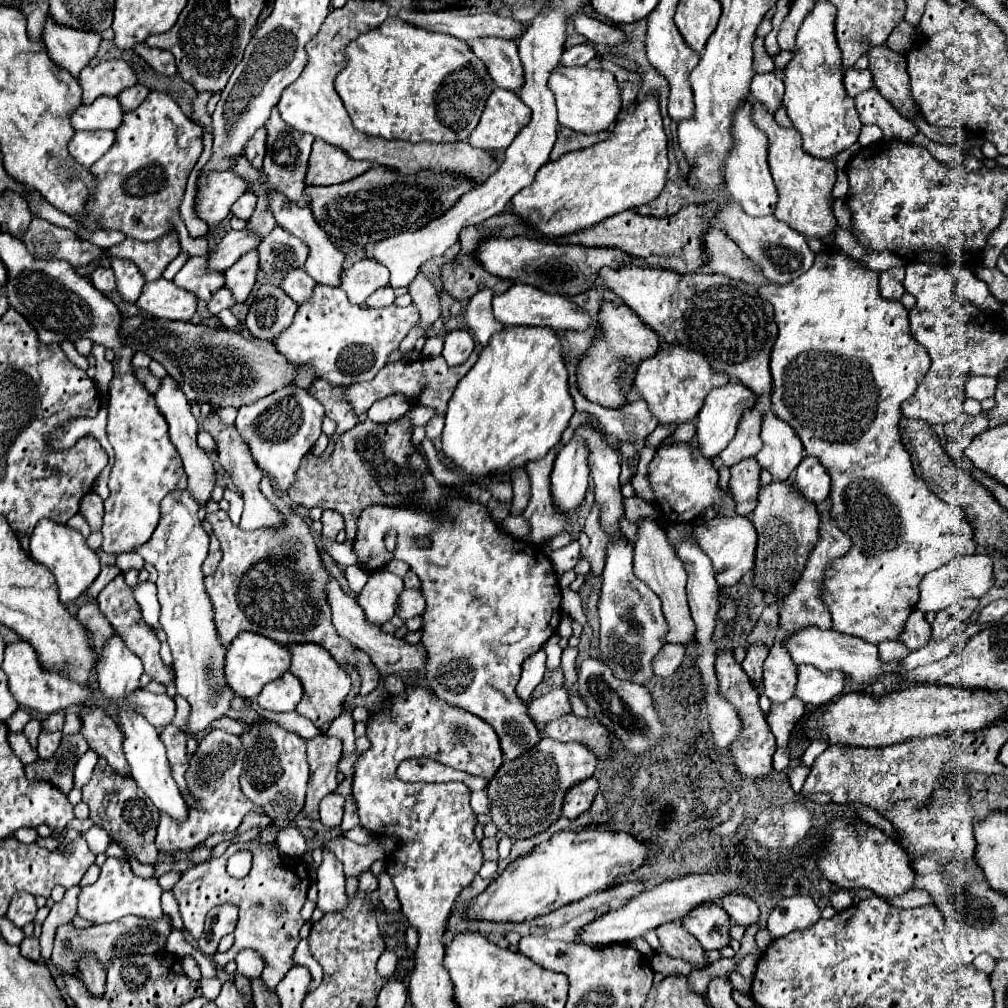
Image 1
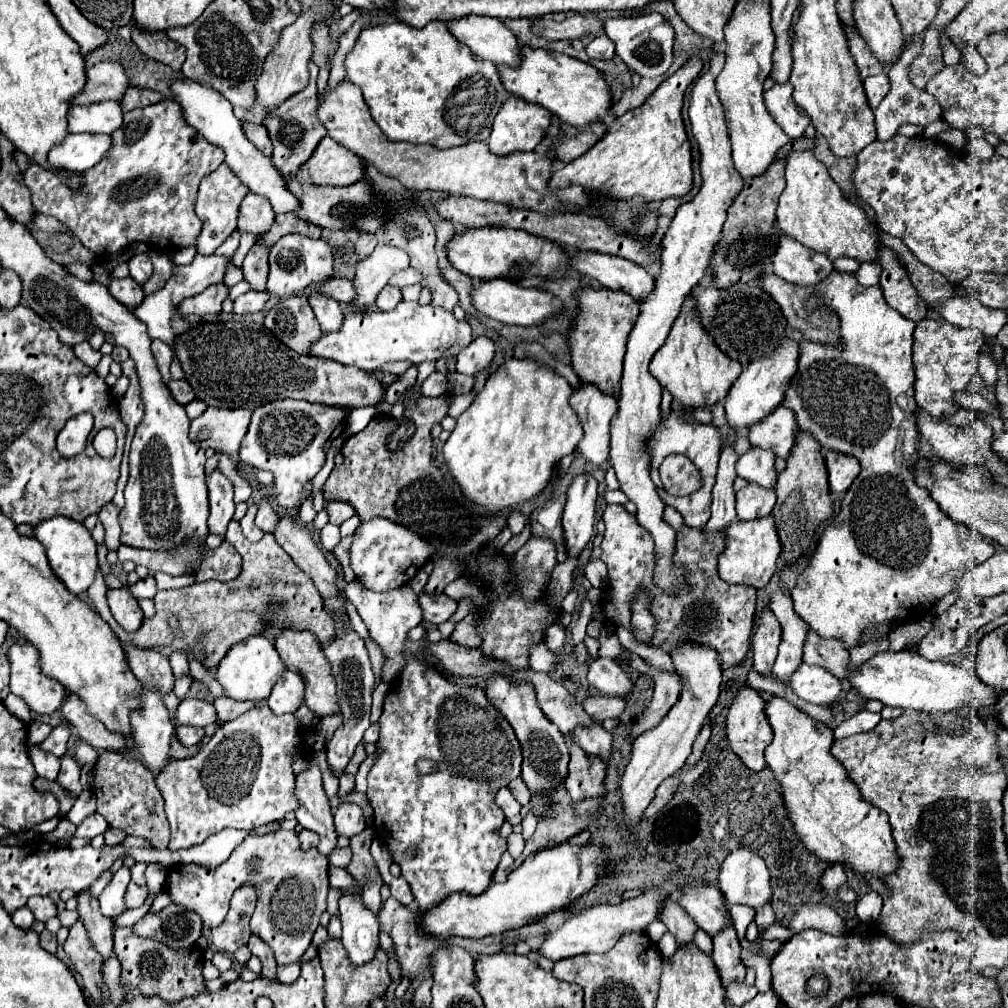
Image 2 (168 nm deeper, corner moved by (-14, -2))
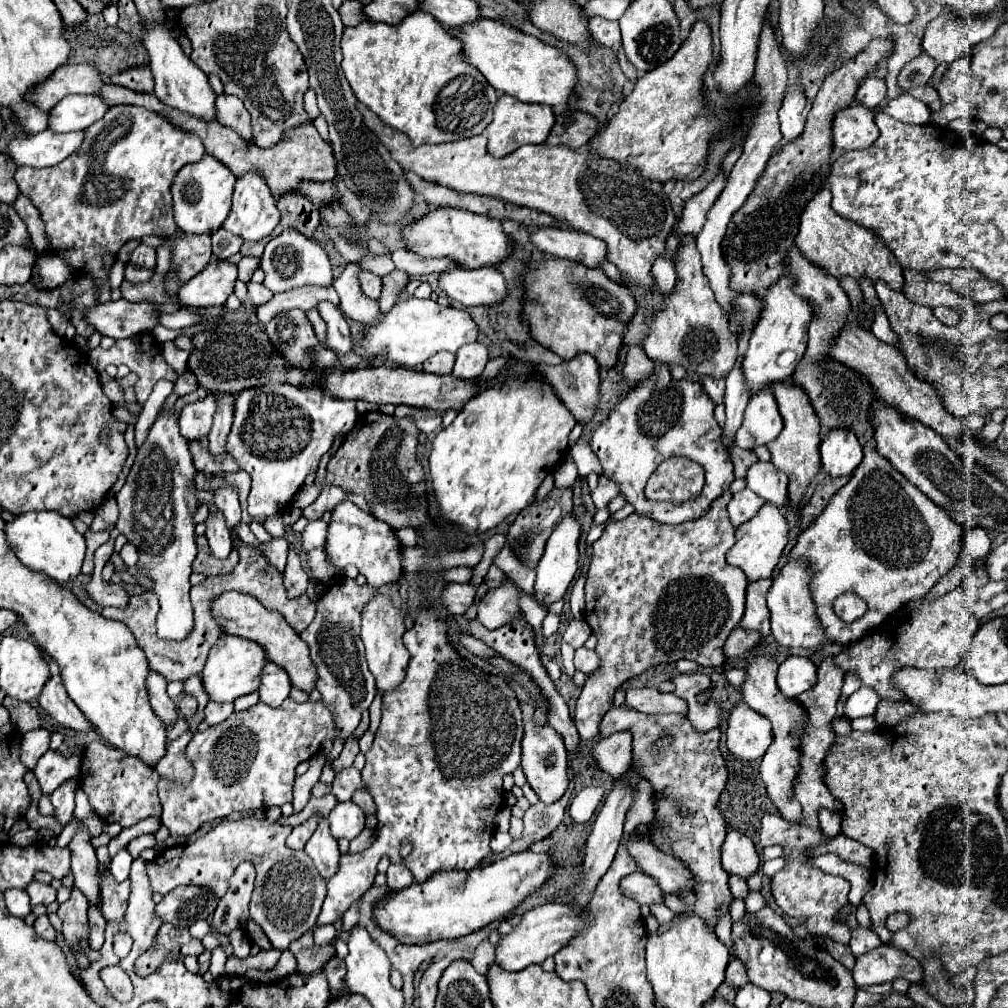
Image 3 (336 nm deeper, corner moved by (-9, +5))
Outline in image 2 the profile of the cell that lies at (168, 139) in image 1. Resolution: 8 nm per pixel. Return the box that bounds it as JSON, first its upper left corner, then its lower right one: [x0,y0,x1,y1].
[24,100,224,258]

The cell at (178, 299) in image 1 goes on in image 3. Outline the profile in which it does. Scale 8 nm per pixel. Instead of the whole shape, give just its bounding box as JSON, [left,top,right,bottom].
[179,259,237,307]

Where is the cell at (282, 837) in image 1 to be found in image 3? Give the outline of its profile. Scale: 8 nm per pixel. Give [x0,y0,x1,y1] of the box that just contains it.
[287,817,317,849]

